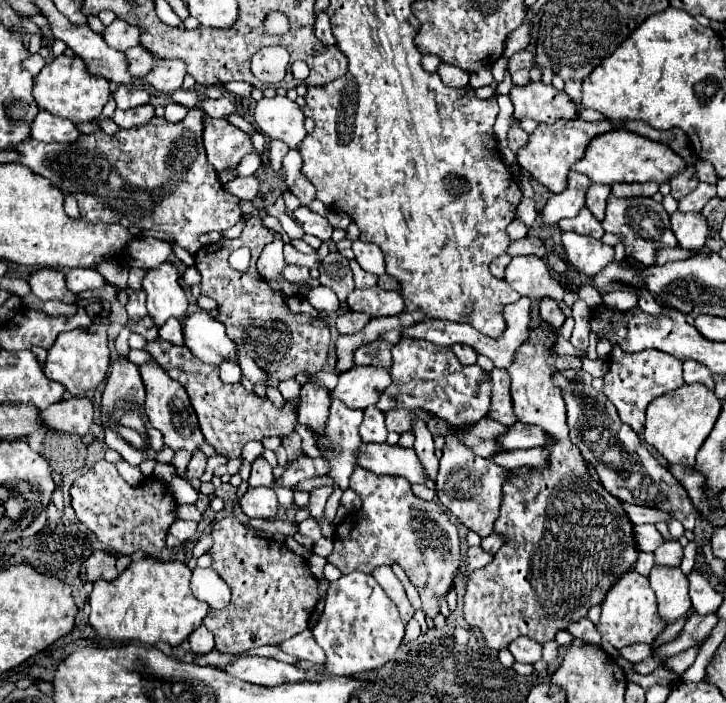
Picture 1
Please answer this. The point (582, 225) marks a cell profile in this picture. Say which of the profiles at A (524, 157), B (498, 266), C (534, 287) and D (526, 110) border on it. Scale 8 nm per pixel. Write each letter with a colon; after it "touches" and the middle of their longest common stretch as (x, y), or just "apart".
A: apart
B: apart
C: apart
D: apart

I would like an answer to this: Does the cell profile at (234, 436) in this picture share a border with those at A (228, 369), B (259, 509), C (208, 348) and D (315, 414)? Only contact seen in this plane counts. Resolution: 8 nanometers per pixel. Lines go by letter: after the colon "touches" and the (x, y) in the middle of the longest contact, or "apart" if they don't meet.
A: touches (225, 382)
B: apart
C: touches (199, 357)
D: touches (296, 409)

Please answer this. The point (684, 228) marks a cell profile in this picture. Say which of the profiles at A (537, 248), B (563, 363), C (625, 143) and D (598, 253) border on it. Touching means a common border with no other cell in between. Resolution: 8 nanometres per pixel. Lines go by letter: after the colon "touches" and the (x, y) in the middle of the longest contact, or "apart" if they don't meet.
A: apart
B: apart
C: apart
D: apart

